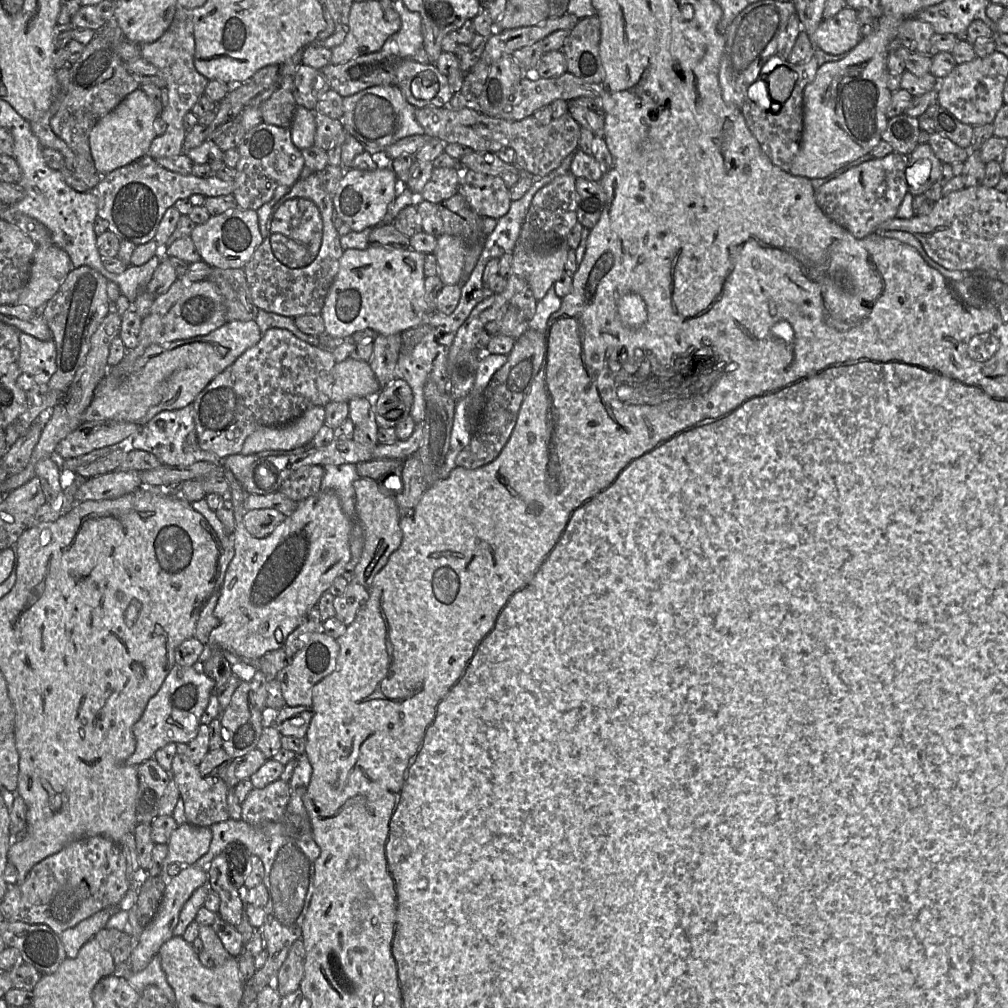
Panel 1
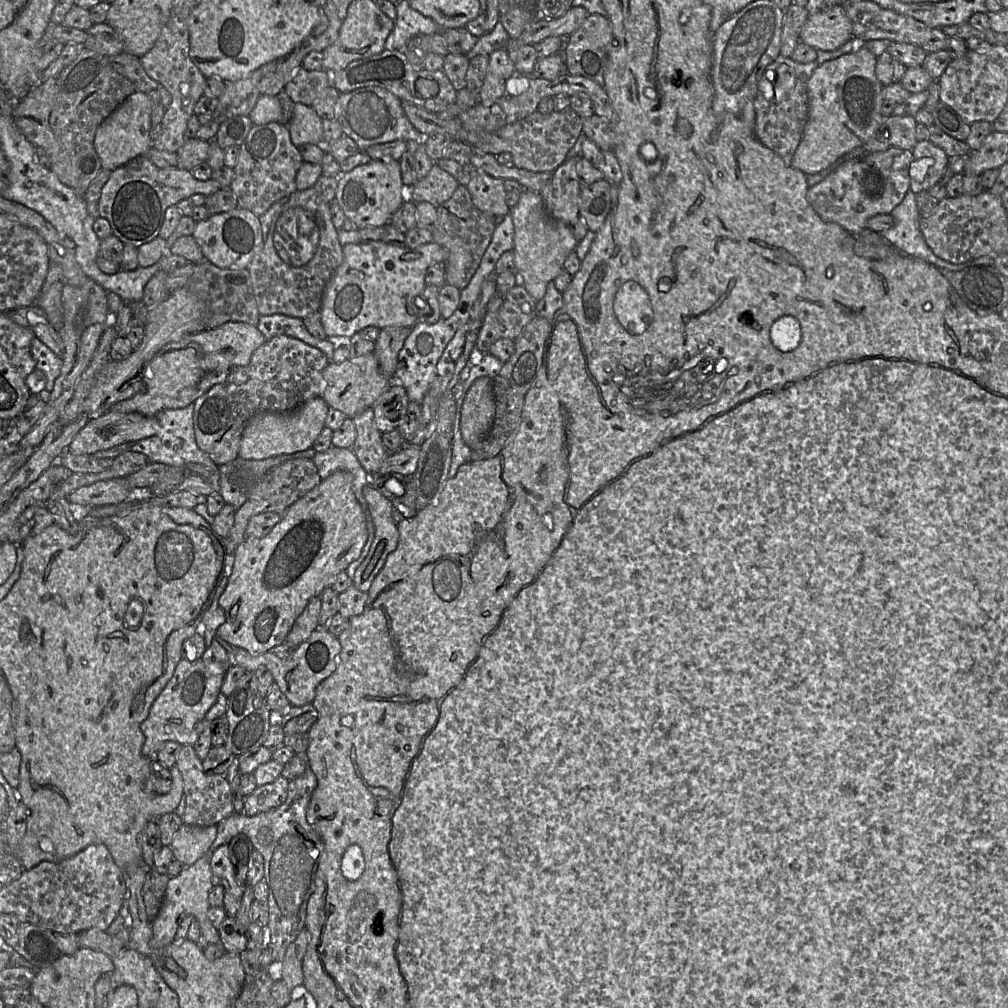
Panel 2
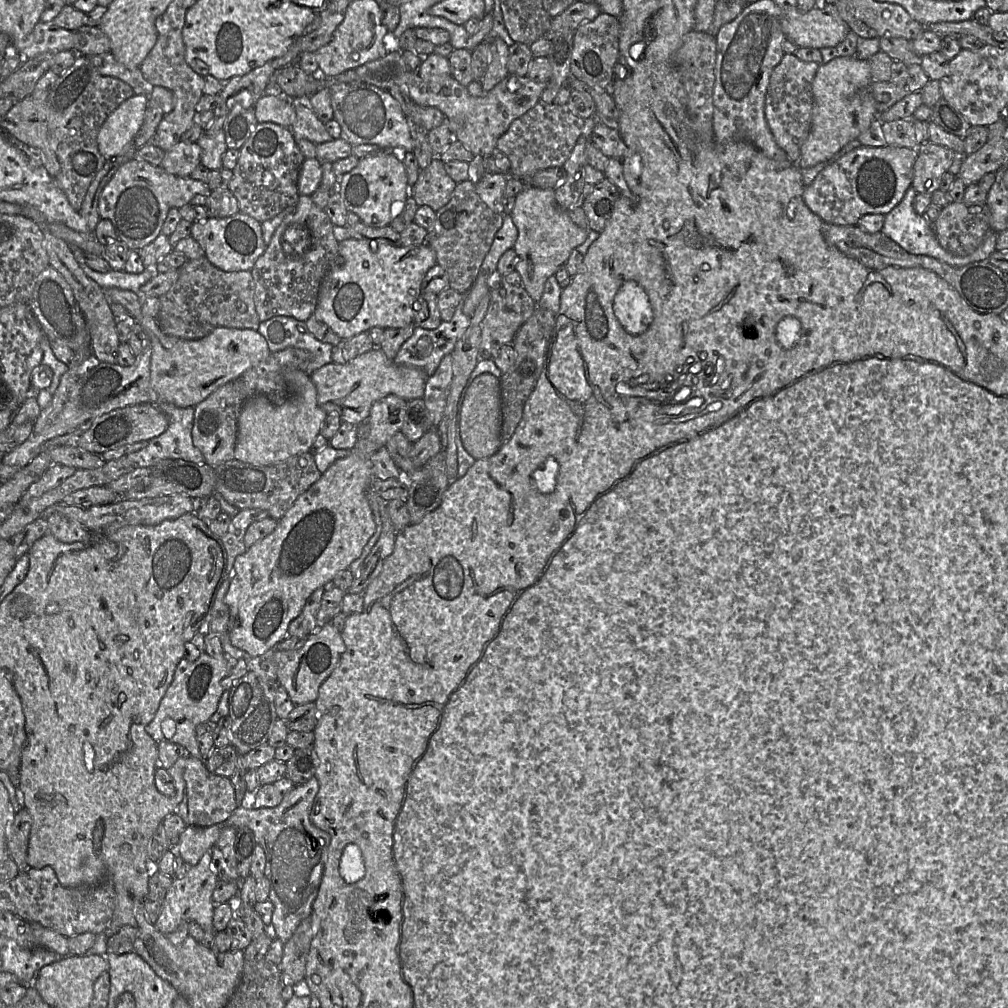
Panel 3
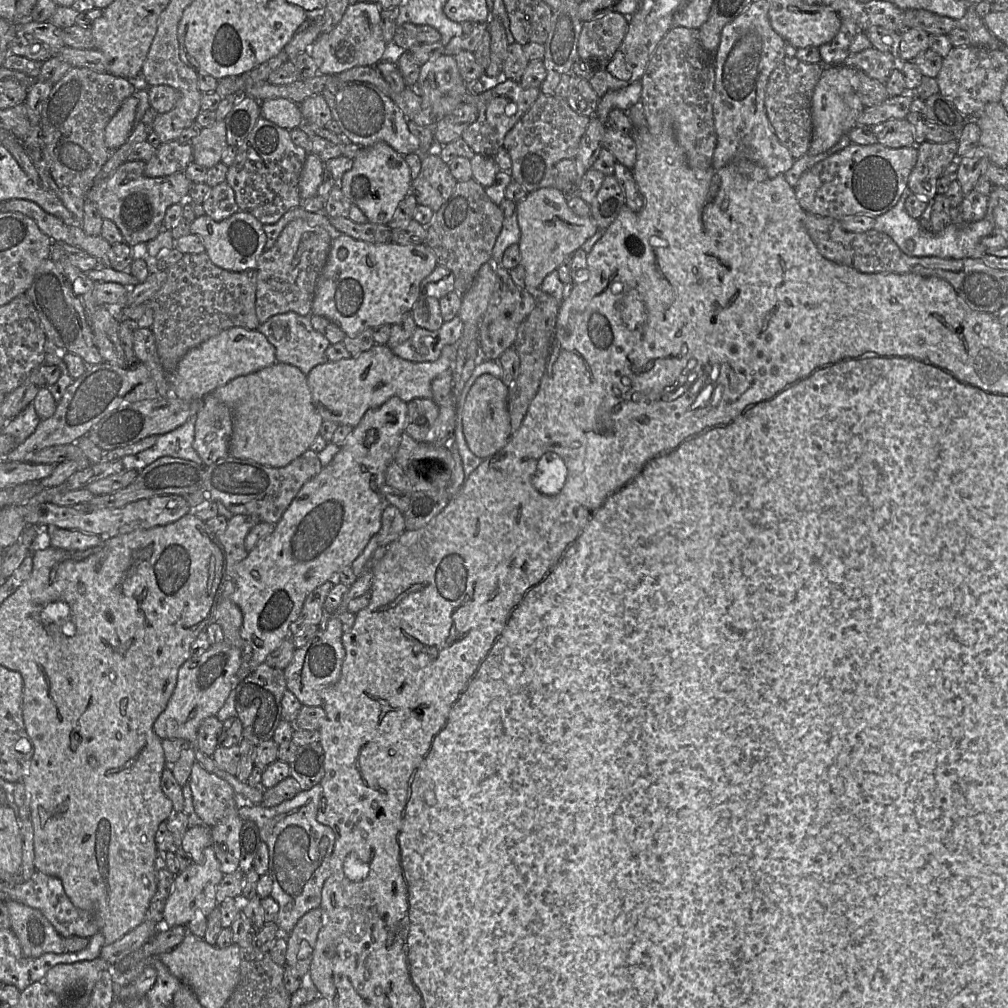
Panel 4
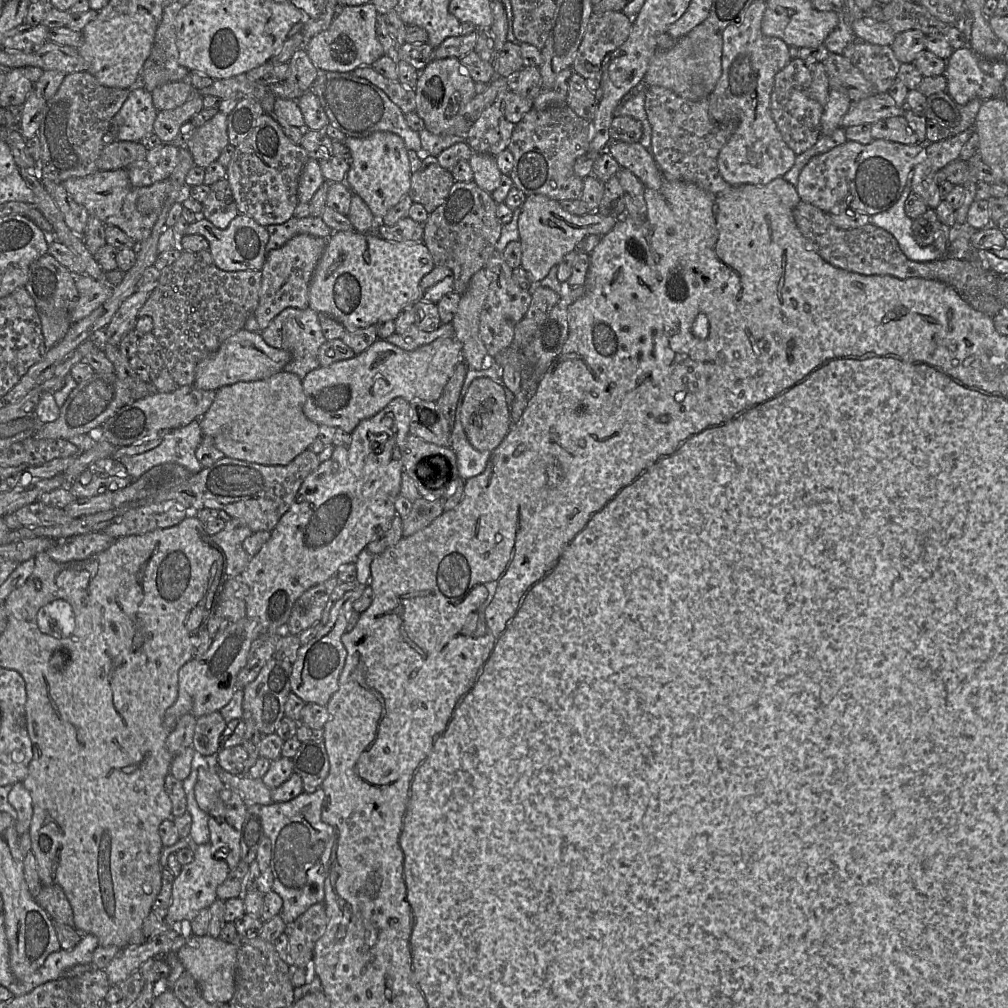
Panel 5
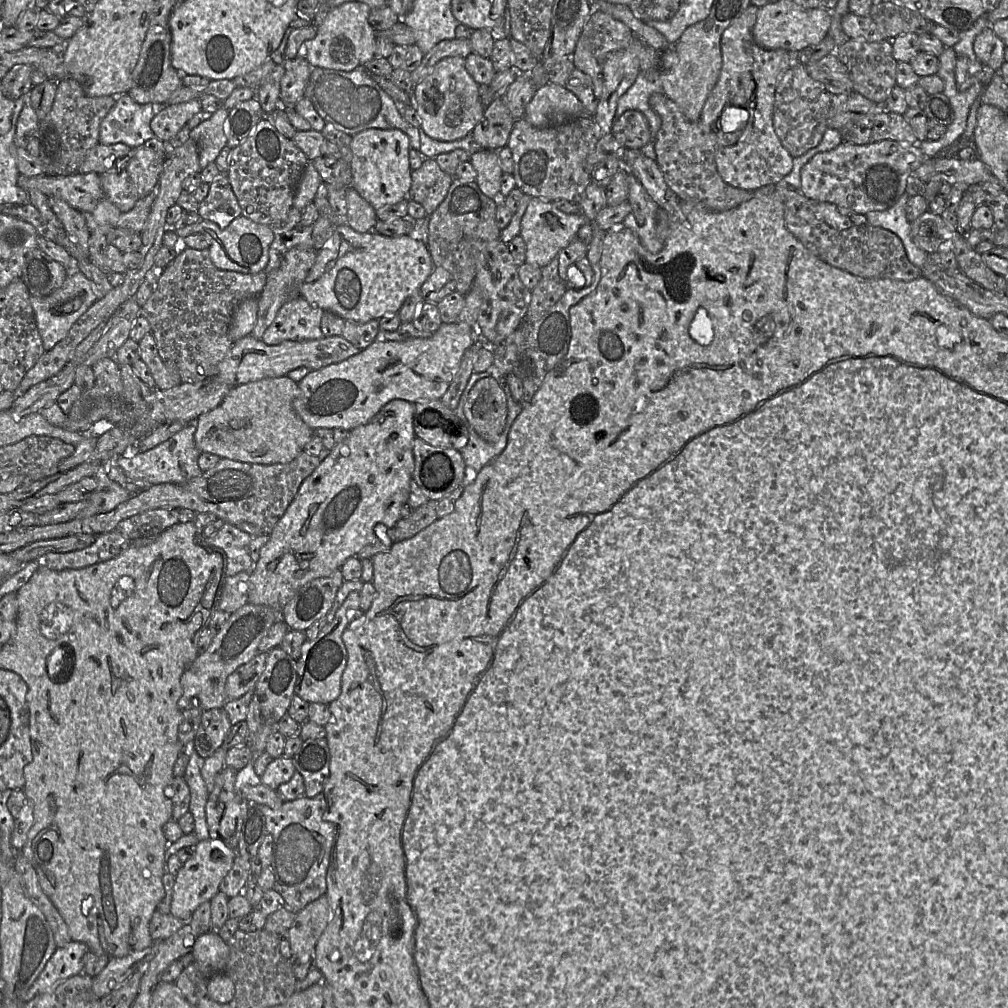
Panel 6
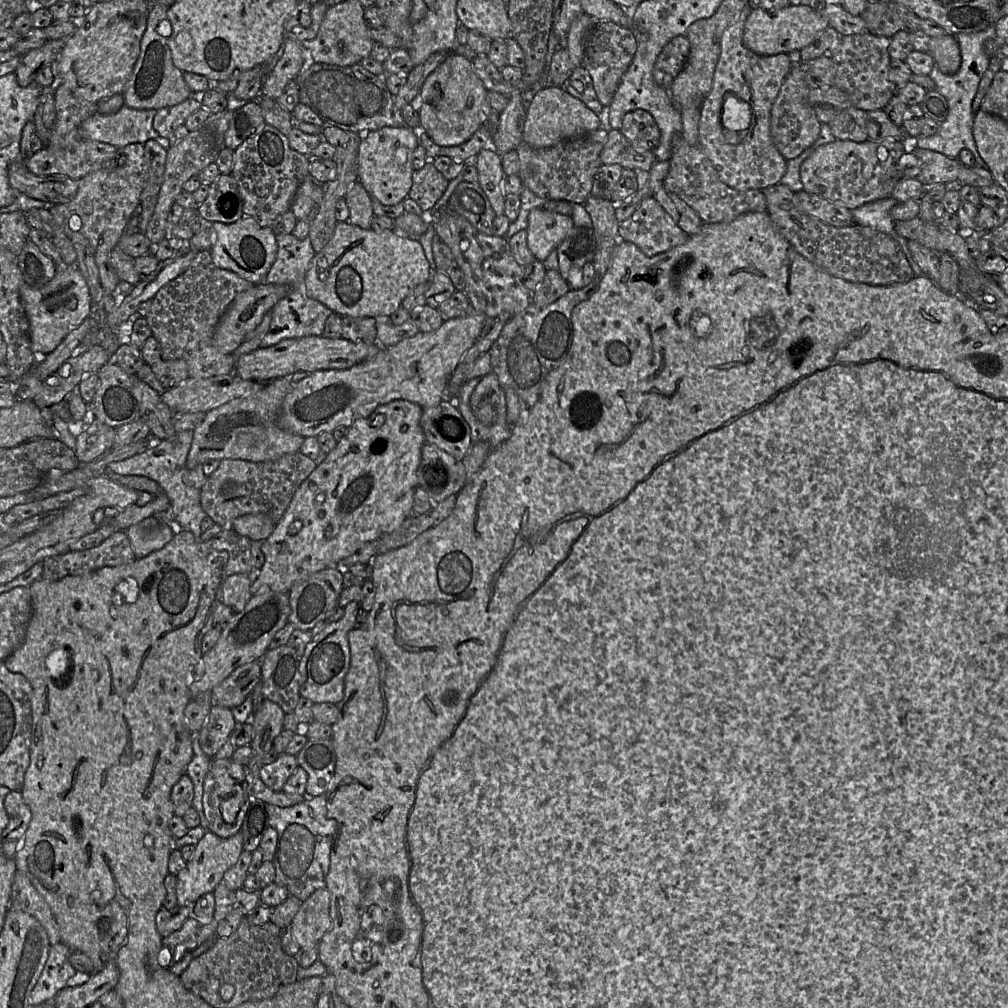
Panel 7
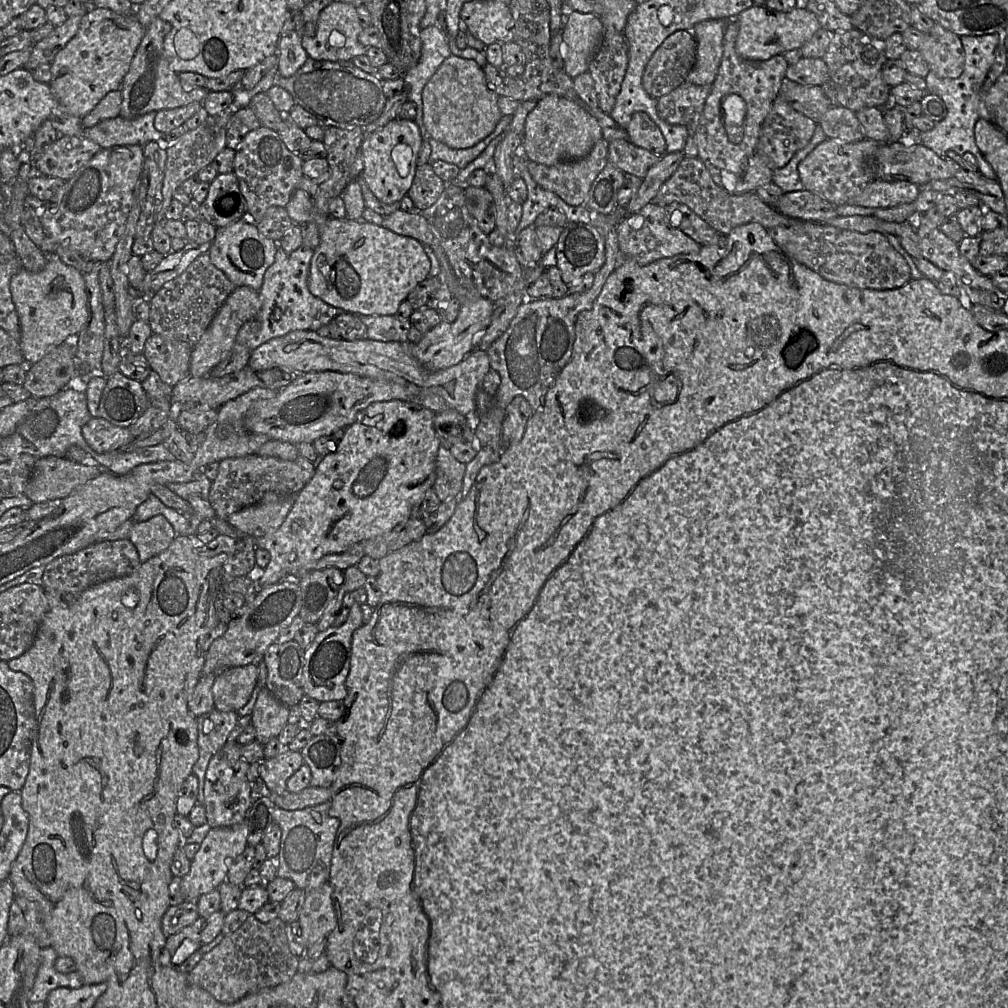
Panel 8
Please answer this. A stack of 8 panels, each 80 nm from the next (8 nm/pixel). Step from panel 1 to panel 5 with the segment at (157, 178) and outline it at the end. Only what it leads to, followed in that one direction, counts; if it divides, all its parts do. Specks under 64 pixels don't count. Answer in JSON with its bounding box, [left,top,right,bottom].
[63,168,170,245]

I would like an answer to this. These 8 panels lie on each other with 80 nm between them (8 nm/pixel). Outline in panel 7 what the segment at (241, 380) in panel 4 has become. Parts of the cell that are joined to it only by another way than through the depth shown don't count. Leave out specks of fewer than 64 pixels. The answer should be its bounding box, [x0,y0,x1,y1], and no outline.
[186,377,305,469]

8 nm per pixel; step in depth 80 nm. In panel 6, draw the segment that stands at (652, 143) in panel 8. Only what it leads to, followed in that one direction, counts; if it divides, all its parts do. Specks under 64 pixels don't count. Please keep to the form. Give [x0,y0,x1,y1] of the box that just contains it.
[611,110,651,149]

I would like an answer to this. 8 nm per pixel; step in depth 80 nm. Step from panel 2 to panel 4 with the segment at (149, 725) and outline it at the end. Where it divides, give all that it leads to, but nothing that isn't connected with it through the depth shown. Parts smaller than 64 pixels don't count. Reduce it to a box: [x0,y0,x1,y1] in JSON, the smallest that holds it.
[153,641,263,805]

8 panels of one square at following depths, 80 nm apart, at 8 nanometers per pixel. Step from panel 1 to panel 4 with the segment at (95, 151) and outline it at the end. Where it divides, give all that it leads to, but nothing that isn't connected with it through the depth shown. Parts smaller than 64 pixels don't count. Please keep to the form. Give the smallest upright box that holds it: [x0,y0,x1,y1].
[105,95,138,151]

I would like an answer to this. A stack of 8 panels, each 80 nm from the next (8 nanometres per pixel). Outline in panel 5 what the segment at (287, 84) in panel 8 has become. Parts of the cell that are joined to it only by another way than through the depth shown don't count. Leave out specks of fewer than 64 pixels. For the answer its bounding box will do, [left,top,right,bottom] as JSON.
[308,69,429,161]

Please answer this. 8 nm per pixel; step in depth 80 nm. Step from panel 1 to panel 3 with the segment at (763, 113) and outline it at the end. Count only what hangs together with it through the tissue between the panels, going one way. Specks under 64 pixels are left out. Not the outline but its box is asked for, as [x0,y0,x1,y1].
[765,54,820,165]

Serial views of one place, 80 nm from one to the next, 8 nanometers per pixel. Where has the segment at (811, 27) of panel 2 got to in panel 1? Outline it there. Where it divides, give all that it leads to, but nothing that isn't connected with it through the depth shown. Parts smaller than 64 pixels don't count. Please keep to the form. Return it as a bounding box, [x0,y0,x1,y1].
[810,6,863,54]

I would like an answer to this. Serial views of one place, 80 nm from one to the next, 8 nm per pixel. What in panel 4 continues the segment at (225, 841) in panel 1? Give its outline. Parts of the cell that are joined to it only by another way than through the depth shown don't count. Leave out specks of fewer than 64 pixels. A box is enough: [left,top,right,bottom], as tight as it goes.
[236,784,335,935]

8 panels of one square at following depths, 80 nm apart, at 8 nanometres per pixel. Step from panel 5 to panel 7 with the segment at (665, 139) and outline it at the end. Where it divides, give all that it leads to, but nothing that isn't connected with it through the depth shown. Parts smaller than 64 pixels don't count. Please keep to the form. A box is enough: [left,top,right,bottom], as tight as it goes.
[663,95,767,223]

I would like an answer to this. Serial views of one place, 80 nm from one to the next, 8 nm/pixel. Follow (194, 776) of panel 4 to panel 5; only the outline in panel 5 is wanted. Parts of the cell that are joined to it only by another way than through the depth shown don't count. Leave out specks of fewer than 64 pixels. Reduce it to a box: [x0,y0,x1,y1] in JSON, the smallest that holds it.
[194,755,225,814]

